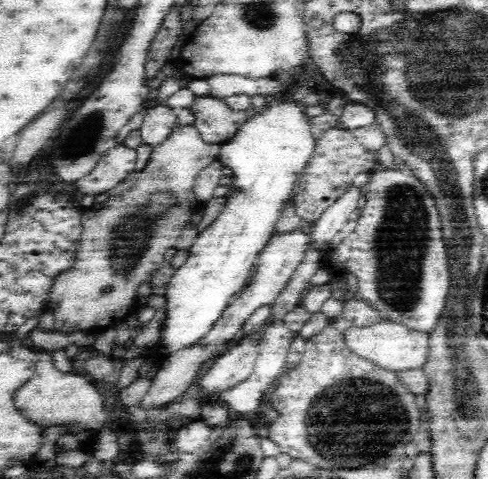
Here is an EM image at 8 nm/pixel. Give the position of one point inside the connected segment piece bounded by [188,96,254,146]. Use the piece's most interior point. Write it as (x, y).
(217, 122)

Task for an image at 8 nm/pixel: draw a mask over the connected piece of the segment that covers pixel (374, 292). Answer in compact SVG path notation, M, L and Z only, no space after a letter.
M402 168L374 170L370 182L362 188L368 198L364 214L352 234L338 246L330 246L320 268L326 268L334 280L346 274L358 282L358 298L380 312L382 320L394 320L414 330L432 332L448 298L450 264L442 240L442 224L432 194Z

